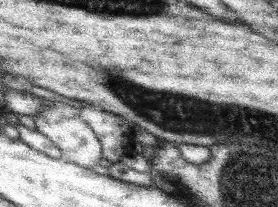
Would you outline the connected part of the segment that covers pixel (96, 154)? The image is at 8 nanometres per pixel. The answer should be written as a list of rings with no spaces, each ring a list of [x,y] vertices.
[[[45,100],[45,105],[47,105],[47,108],[39,111],[39,114],[33,119],[35,131],[57,146],[61,151],[63,161],[91,171],[91,168],[99,164],[101,159],[100,143],[95,134],[81,120],[79,110],[69,106],[69,104],[63,104],[63,102],[56,102],[55,100]]]

